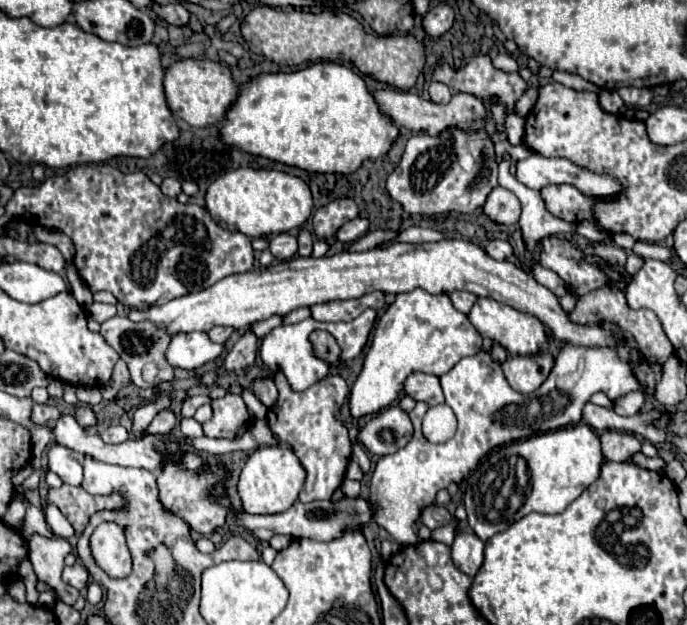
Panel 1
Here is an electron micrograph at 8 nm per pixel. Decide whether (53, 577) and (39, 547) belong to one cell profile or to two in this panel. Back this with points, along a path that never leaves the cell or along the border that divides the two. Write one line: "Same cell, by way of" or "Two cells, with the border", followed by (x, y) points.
Same cell, by way of (54, 564)

